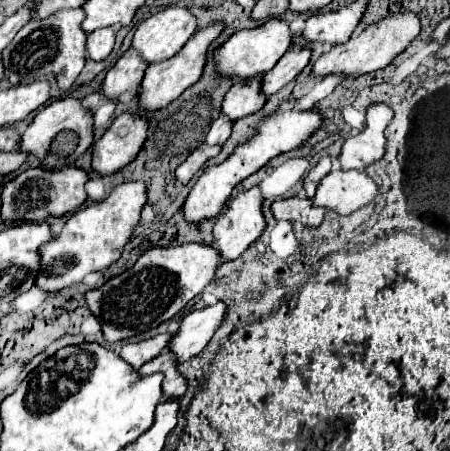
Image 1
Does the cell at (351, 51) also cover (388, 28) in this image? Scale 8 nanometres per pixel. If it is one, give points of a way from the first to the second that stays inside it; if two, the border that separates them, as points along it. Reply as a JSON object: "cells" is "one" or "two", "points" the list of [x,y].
{"cells":"one","points":[[370,46]]}

